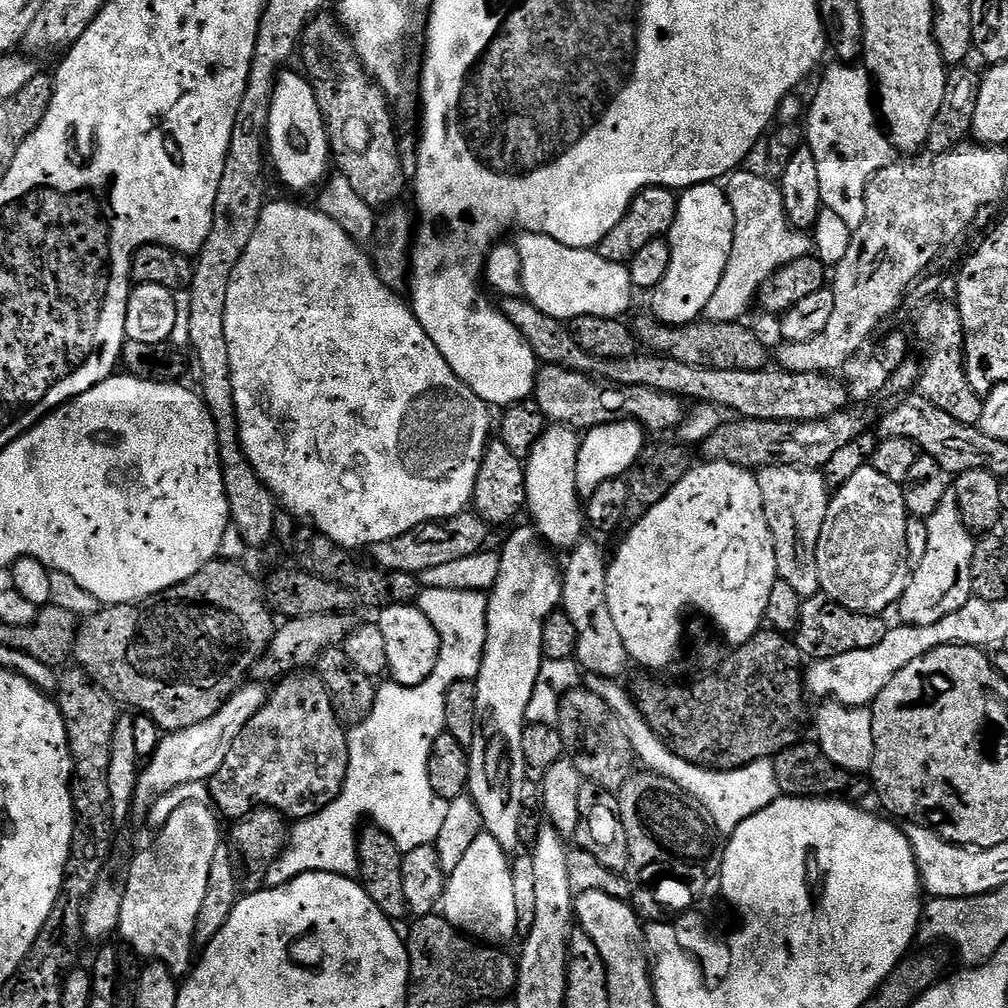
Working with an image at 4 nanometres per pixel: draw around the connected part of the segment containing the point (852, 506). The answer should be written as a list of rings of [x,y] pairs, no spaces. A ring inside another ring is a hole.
[[[870,466],[858,470],[850,482],[835,489],[828,501],[826,522],[822,522],[822,534],[818,538],[816,551],[821,593],[855,612],[887,613],[887,608],[899,601],[908,585],[910,561],[906,546],[906,526],[909,519],[903,487],[883,474],[878,474],[878,470]]]

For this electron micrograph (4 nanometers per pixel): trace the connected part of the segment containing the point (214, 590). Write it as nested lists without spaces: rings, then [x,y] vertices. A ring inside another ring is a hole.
[[[217,558],[186,582],[167,588],[161,595],[147,596],[135,604],[110,604],[92,616],[83,617],[76,629],[75,663],[121,705],[129,704],[137,713],[149,716],[161,733],[206,722],[249,679],[278,627],[277,621],[272,621],[274,612],[262,591],[261,581],[259,584],[244,566],[234,560]]]

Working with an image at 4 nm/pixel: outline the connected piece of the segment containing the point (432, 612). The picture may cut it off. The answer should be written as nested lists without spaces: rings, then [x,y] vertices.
[[[424,588],[420,593],[418,607],[434,624],[434,629],[441,638],[440,657],[434,672],[420,685],[404,686],[387,682],[388,684],[381,683],[377,687],[374,710],[370,710],[366,719],[348,732],[348,769],[346,782],[338,798],[334,798],[334,802],[330,802],[330,806],[326,806],[318,814],[295,821],[291,825],[287,848],[281,852],[280,859],[274,862],[274,866],[270,866],[270,870],[264,873],[264,884],[267,887],[277,888],[289,884],[294,878],[307,872],[329,872],[339,876],[355,877],[360,870],[360,857],[356,854],[356,845],[358,829],[361,827],[360,819],[364,815],[368,815],[372,819],[369,821],[375,827],[381,828],[403,853],[418,850],[418,846],[435,845],[438,833],[445,825],[449,801],[434,794],[434,786],[430,786],[428,755],[434,742],[444,731],[446,690],[459,680],[475,680],[480,672],[488,629],[488,596],[470,590]]]

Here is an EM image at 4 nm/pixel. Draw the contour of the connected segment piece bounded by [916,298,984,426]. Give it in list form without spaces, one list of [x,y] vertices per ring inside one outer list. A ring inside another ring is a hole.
[[[932,298],[920,312],[916,320],[916,336],[920,340],[932,340],[932,353],[928,361],[923,361],[920,369],[919,395],[925,396],[938,410],[946,410],[950,418],[958,418],[958,422],[979,425],[982,418],[983,399],[970,386],[968,375],[964,369],[964,327],[960,310],[951,299],[936,300]]]

